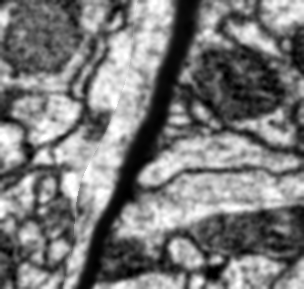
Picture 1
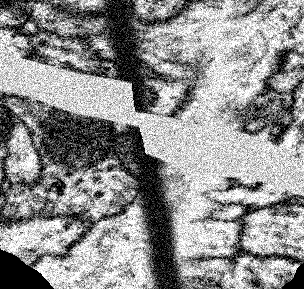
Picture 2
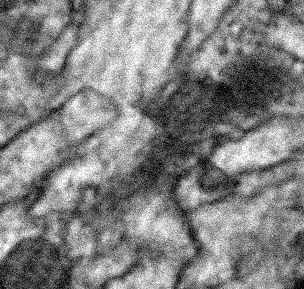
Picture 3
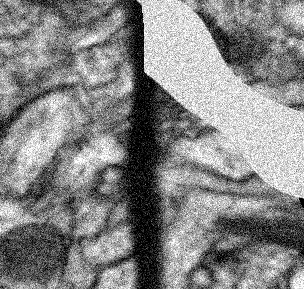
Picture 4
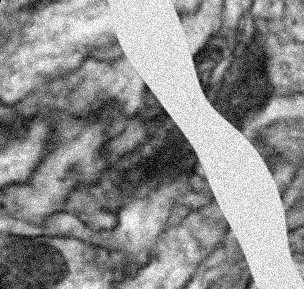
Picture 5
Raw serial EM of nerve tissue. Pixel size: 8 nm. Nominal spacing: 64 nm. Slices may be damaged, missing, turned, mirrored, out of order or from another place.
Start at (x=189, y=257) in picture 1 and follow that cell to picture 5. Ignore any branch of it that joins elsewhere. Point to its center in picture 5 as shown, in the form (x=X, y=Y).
(x=110, y=51)

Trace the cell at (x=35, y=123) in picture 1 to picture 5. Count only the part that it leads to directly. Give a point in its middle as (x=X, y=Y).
(x=208, y=226)

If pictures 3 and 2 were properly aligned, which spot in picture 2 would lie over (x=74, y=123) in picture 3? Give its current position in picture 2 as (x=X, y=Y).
(x=211, y=236)

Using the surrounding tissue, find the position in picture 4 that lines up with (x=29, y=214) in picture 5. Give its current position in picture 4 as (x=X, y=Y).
(x=91, y=249)

